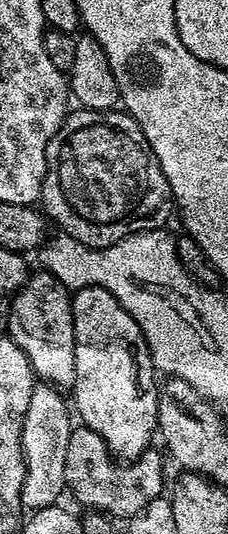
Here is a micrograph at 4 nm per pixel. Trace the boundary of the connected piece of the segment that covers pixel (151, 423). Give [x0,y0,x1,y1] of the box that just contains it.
[72,287,159,461]

